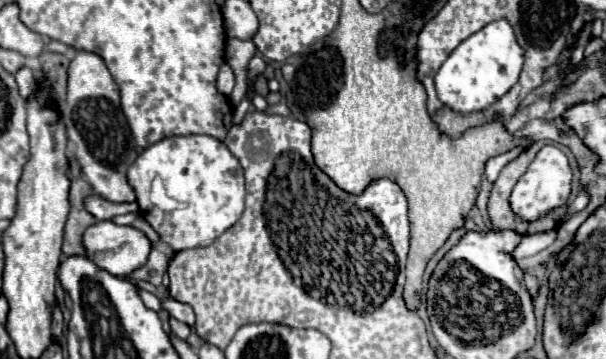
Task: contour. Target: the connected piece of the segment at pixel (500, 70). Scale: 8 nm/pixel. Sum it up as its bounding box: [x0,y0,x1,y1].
[434,20,524,112]

